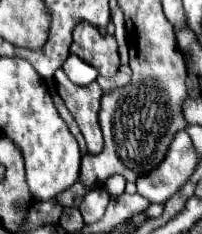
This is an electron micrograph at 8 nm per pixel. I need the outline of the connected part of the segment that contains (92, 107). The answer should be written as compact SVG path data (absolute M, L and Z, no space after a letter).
M57 70L55 86L67 110L73 114L75 122L79 124L85 136L89 154L99 154L103 150L103 134L99 126L99 102L103 96L101 86L97 82L87 86L77 86L65 76L63 70Z

